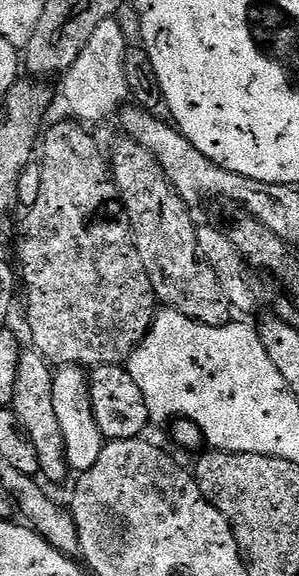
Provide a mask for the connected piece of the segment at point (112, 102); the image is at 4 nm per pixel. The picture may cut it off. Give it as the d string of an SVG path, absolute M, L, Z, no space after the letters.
M115 18L106 20L101 22L101 26L97 26L97 30L93 30L93 38L89 38L89 42L85 46L85 50L81 50L77 62L73 62L71 69L62 77L63 92L61 88L61 96L62 99L63 96L67 99L67 104L71 107L72 112L70 112L70 115L76 121L86 122L88 125L99 124L102 120L109 119L115 111L116 115L128 103L127 53L129 43L127 44L127 36L123 33L123 28L117 21L118 19Z

